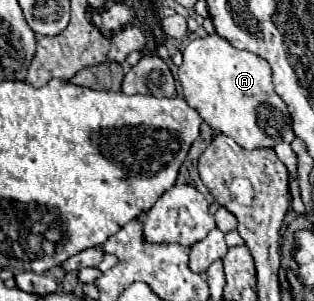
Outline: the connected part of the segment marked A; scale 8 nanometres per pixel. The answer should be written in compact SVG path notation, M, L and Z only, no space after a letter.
M217 33L189 41L183 49L179 81L185 101L197 109L203 121L235 139L243 149L275 147L281 141L291 143L295 139L287 105L273 89L269 63L249 51L235 49Z

